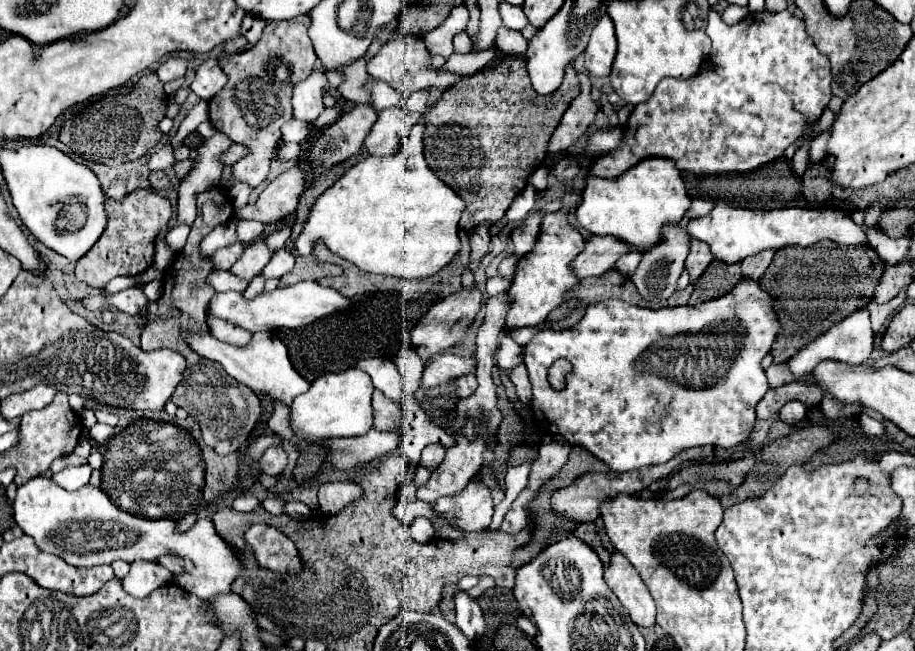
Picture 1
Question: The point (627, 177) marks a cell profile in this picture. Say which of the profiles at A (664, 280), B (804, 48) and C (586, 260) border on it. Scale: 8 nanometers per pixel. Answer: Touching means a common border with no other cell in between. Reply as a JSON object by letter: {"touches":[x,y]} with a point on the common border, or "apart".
{"A":{"touches":[661,233]},"B":{"touches":[636,164]},"C":{"touches":[614,237]}}

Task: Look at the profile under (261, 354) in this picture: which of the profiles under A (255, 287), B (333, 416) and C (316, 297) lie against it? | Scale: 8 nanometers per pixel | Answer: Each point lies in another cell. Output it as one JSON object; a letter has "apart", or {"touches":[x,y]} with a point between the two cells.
{"A":"apart","B":{"touches":[299,394]},"C":{"touches":[264,331]}}

